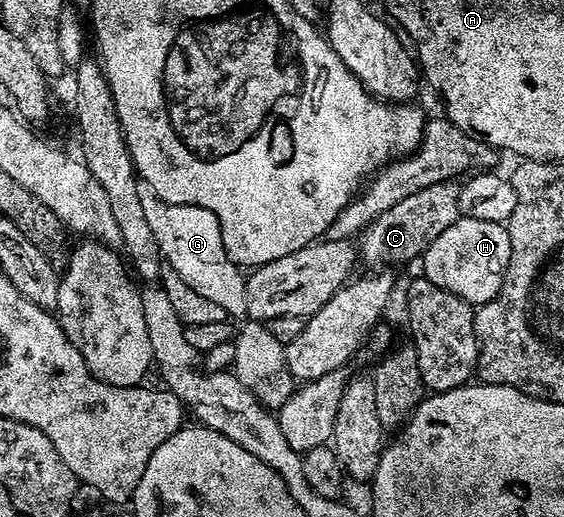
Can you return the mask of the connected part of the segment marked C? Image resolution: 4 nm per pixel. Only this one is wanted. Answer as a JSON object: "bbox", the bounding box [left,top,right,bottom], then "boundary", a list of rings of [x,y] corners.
{"bbox":[358,182,461,269],"boundary":[[[455,182],[434,184],[412,195],[403,197],[396,205],[382,213],[376,221],[365,228],[358,239],[358,255],[369,263],[370,268],[396,269],[399,263],[412,263],[423,256],[434,241],[438,241],[445,229],[450,229],[461,218],[460,190]]]}

